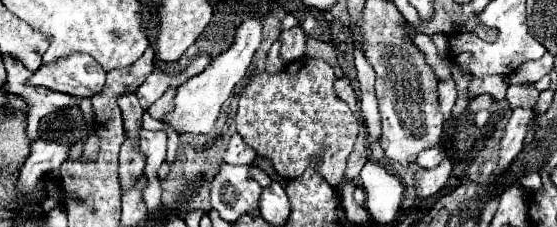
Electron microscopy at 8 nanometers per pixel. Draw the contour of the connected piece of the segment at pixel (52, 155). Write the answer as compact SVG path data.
M35 140L31 144L31 154L19 172L17 194L21 196L31 194L45 172L59 168L63 164L63 160L67 158L67 152L69 152L67 146L45 142L45 140Z

